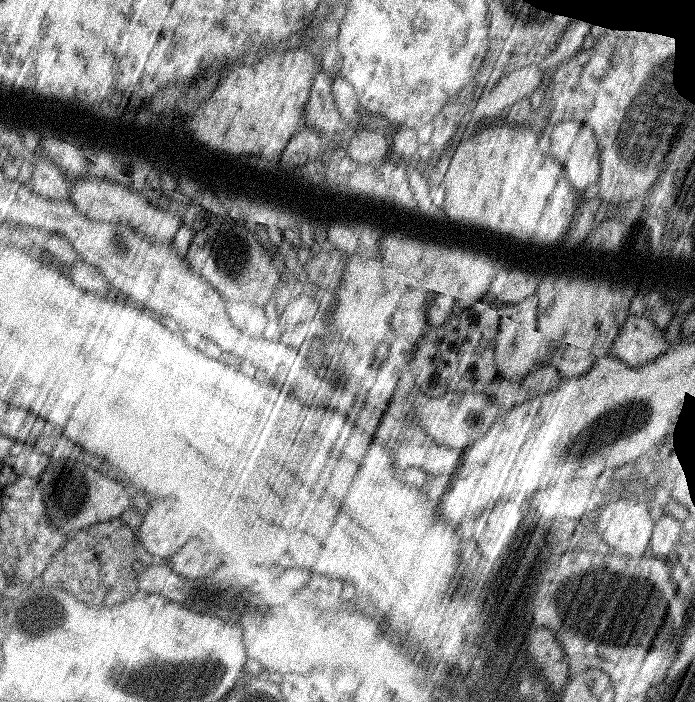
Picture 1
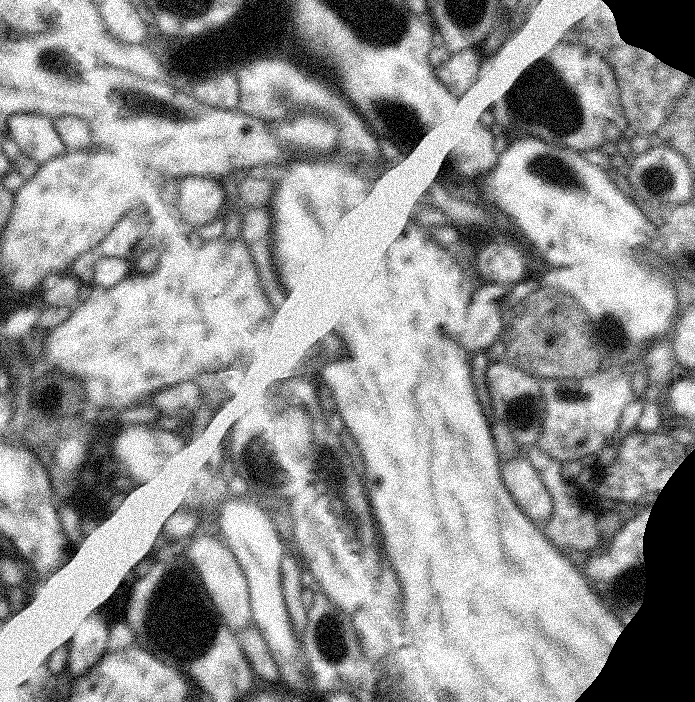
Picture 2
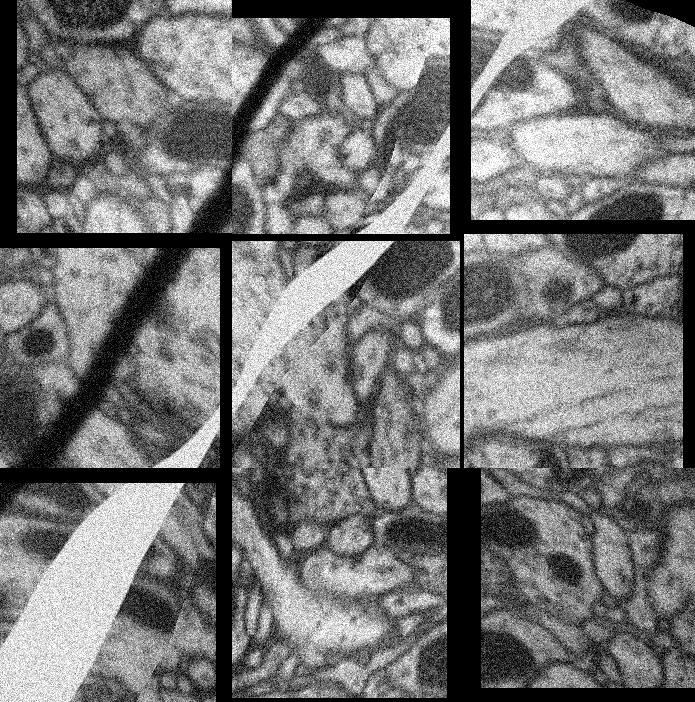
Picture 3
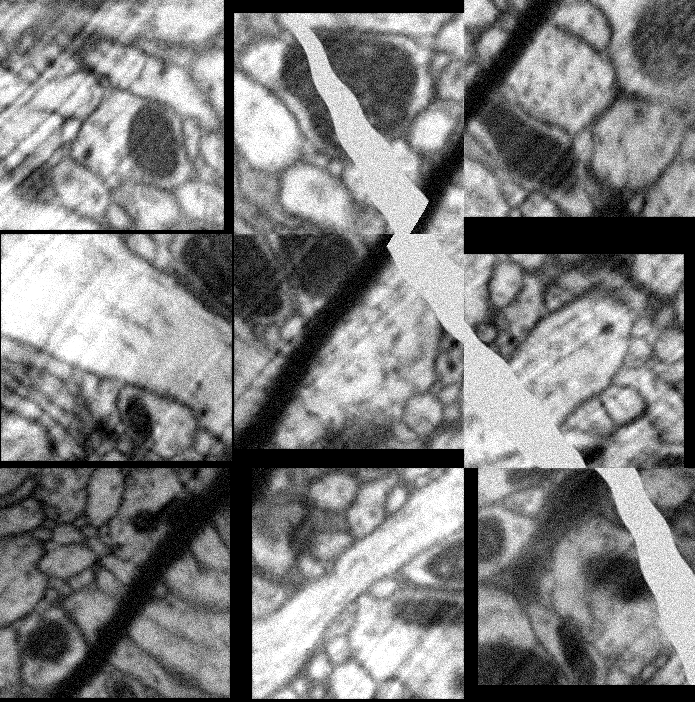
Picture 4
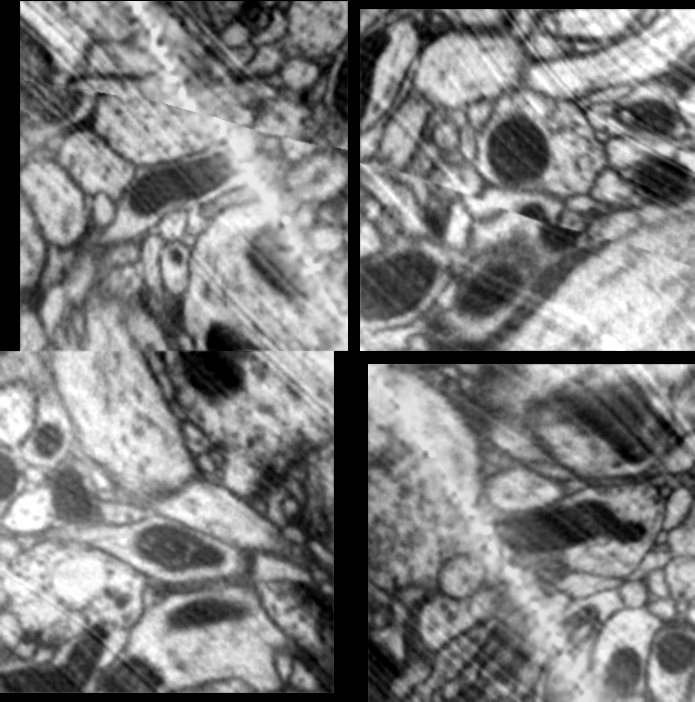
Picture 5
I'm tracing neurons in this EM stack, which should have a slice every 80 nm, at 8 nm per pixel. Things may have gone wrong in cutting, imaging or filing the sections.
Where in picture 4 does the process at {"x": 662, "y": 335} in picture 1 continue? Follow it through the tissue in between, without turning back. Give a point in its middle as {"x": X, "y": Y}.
{"x": 665, "y": 410}

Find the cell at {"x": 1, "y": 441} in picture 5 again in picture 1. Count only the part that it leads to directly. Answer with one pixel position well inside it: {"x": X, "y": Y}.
{"x": 571, "y": 360}

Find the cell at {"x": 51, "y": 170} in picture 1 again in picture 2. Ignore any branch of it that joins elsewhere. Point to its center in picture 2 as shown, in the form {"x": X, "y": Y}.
{"x": 373, "y": 632}

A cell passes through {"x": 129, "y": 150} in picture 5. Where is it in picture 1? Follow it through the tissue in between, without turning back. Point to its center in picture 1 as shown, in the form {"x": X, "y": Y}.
{"x": 496, "y": 190}

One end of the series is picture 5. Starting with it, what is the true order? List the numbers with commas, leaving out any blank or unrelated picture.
5, 3, 4, 2, 1

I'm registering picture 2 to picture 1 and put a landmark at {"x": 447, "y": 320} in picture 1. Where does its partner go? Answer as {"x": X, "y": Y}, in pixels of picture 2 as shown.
{"x": 151, "y": 255}

